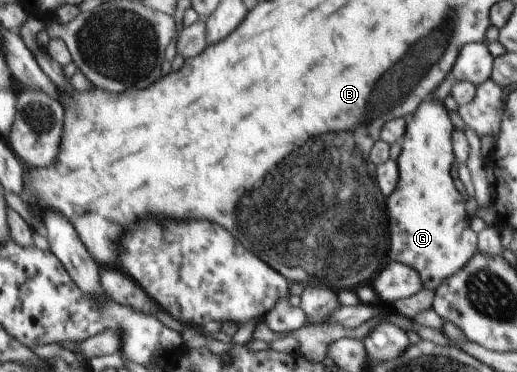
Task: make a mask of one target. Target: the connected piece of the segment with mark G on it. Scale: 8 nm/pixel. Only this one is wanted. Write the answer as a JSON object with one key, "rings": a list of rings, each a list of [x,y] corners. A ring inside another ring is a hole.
{"rings":[[[423,101],[401,139],[402,150],[396,159],[398,185],[391,193],[391,259],[418,270],[429,291],[437,291],[443,281],[465,268],[477,251],[477,233],[469,227],[465,199],[449,175],[455,159],[451,135],[453,123],[447,109],[439,101]]]}

